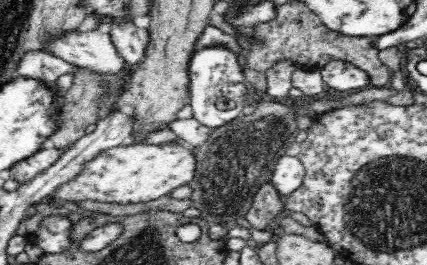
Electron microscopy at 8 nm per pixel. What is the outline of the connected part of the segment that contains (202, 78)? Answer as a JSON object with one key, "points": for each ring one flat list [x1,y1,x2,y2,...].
{"points":[[214,43,212,46,195,50,188,63,191,96,189,115,212,130,240,116,240,112,247,105,246,94,248,94,242,71,238,63,238,53,228,45]]}

